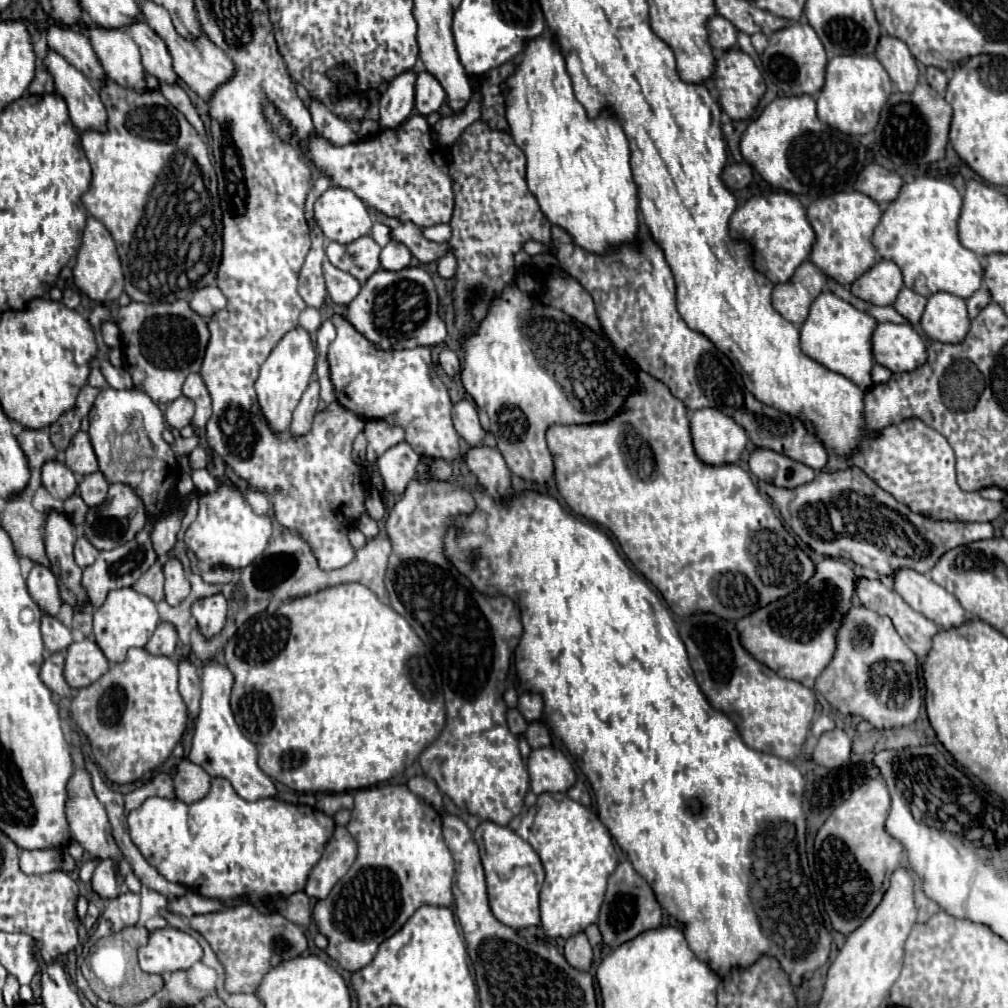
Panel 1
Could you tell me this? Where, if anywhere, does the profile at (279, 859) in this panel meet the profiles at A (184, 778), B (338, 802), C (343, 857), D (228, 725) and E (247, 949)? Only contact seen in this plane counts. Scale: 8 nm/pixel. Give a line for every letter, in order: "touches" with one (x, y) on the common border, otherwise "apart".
A: touches (200, 798)
B: touches (324, 812)
C: touches (319, 859)
D: touches (238, 793)
E: touches (252, 905)

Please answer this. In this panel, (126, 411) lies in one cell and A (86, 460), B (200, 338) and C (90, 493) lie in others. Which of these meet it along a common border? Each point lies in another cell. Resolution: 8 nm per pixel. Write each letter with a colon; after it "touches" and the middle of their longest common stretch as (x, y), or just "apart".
A: touches (93, 450)
B: touches (148, 395)
C: touches (104, 476)

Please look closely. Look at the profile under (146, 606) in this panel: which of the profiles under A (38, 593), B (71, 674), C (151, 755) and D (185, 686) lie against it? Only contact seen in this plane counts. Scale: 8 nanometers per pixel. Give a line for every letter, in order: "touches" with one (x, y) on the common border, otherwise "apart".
A: apart
B: touches (101, 650)
C: touches (126, 654)
D: apart

